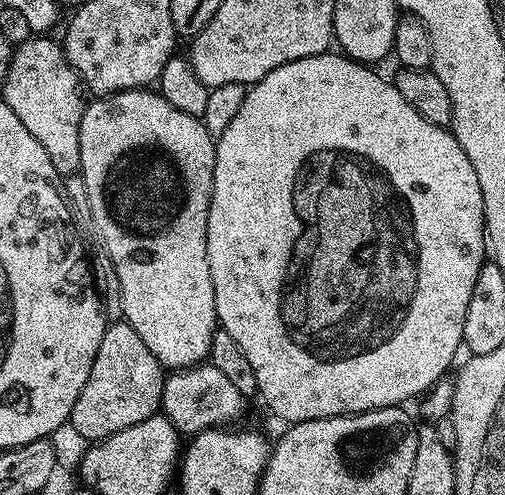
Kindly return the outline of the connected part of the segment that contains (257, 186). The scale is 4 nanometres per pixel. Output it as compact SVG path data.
M326 53L315 57L303 57L299 61L291 61L287 65L279 65L267 77L263 77L258 83L252 84L246 90L243 106L231 125L223 129L223 133L216 136L217 152L215 153L215 173L213 174L213 196L209 206L207 217L207 261L211 269L211 285L215 289L215 313L220 330L231 333L235 345L243 349L247 362L251 369L255 369L255 381L257 382L257 395L259 399L269 406L273 415L286 419L286 424L302 423L312 419L330 419L336 415L360 415L363 411L378 411L381 407L396 407L408 404L408 399L416 400L424 396L433 384L446 378L449 366L457 355L457 350L462 350L463 321L467 317L467 305L471 301L471 293L475 289L475 281L479 277L483 264L487 259L487 240L485 238L485 210L483 209L483 189L479 189L479 177L475 177L475 168L471 161L467 161L467 153L463 153L463 145L453 136L452 130L435 125L427 121L399 93L396 82L384 79L372 66L356 63L344 53Z

